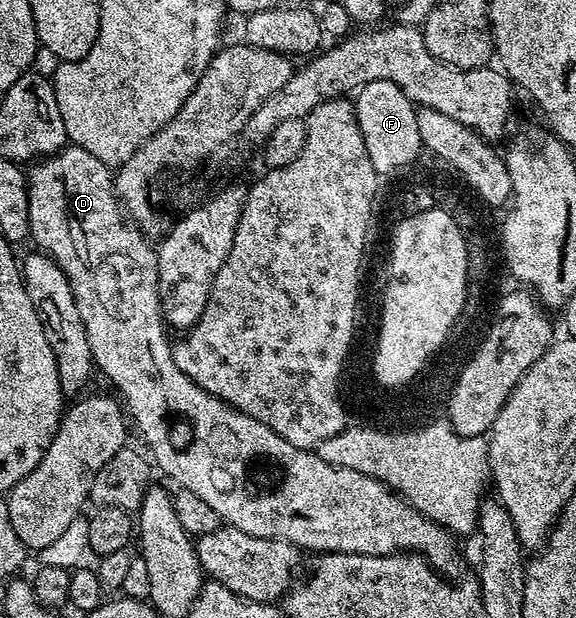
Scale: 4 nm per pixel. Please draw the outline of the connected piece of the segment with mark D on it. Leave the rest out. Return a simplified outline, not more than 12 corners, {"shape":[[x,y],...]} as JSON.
{"shape":[[111,166],[29,170],[97,372],[153,464],[225,524],[302,551],[459,538],[292,447],[176,367],[158,254]]}

